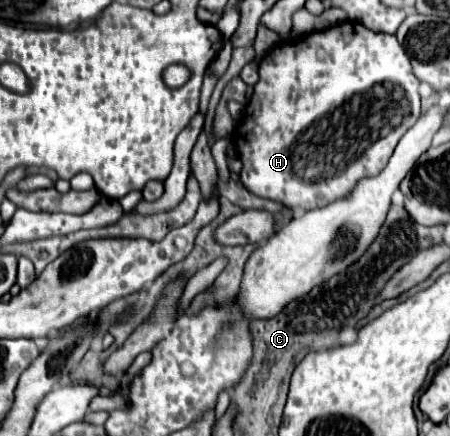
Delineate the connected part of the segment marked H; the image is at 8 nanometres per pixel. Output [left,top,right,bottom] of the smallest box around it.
[232,21,420,209]

